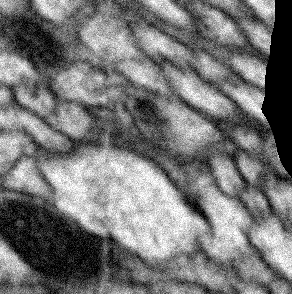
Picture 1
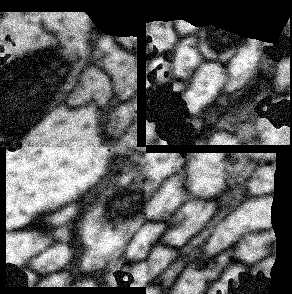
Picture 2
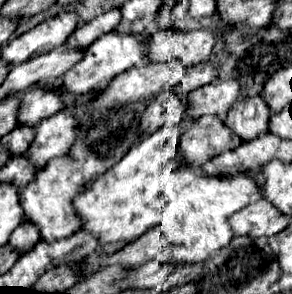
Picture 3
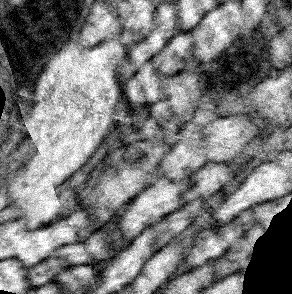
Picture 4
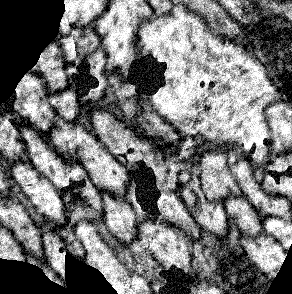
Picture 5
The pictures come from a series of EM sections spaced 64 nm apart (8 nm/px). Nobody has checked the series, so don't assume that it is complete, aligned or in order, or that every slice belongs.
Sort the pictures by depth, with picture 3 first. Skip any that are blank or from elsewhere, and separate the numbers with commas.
3, 5, 4, 1, 2

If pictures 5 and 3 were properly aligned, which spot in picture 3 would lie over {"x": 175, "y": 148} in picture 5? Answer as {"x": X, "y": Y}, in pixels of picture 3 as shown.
{"x": 160, "y": 112}

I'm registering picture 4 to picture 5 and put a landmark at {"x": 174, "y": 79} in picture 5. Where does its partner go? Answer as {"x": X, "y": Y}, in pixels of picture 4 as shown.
{"x": 70, "y": 146}

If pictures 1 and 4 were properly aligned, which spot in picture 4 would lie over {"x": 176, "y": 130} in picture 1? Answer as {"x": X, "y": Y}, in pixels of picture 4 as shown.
{"x": 106, "y": 185}

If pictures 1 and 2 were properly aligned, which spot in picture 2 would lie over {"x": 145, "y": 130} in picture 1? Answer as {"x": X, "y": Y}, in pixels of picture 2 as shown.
{"x": 125, "y": 191}

